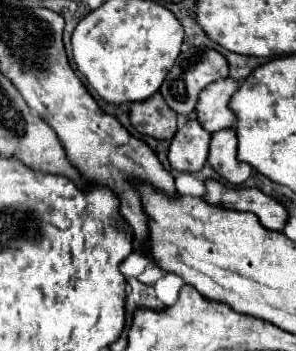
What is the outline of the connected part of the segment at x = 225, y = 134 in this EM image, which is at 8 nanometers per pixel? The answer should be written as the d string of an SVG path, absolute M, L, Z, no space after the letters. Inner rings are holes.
M233 128L215 132L209 146L209 164L231 184L239 186L251 176L251 166L237 160L237 136Z

